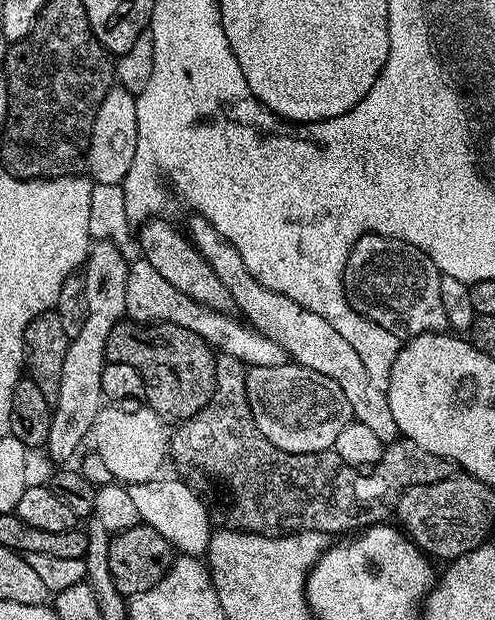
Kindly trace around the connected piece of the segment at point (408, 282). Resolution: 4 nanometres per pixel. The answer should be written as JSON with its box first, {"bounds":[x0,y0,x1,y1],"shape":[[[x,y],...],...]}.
{"bounds":[342,234,447,340],"shape":[[[365,234],[356,240],[344,264],[342,289],[346,291],[346,298],[357,314],[363,314],[380,328],[388,328],[388,332],[398,335],[399,339],[409,340],[418,334],[433,334],[447,329],[438,280],[438,266],[432,264],[430,255],[420,252],[420,248],[401,242],[398,238],[385,238],[383,234]]]}

